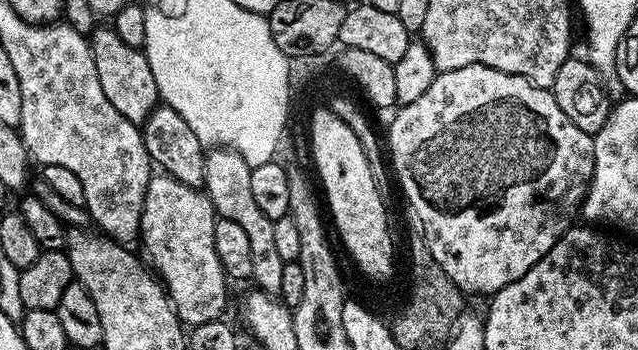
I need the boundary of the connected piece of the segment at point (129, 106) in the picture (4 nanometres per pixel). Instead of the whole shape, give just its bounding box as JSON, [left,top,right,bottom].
[89,27,160,126]

